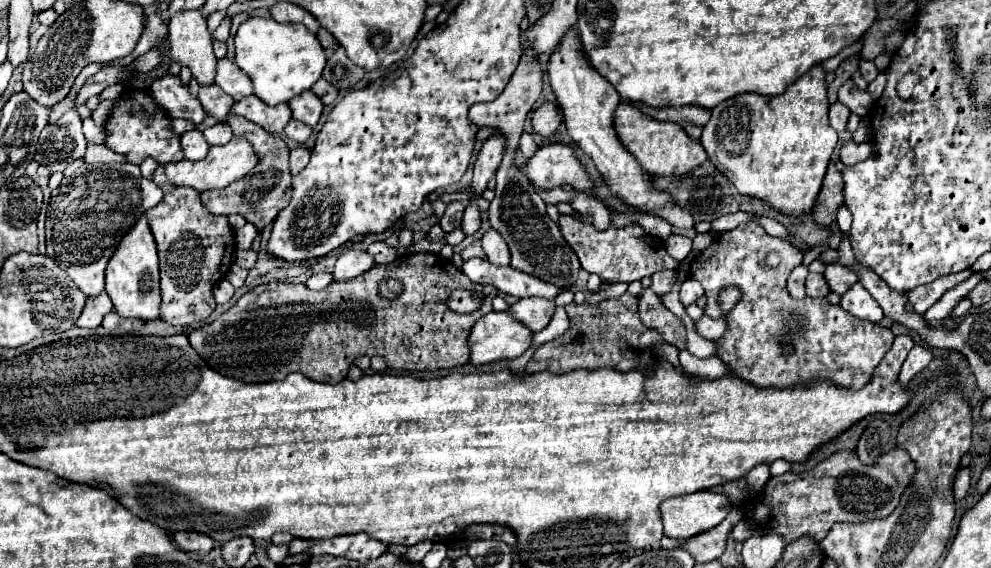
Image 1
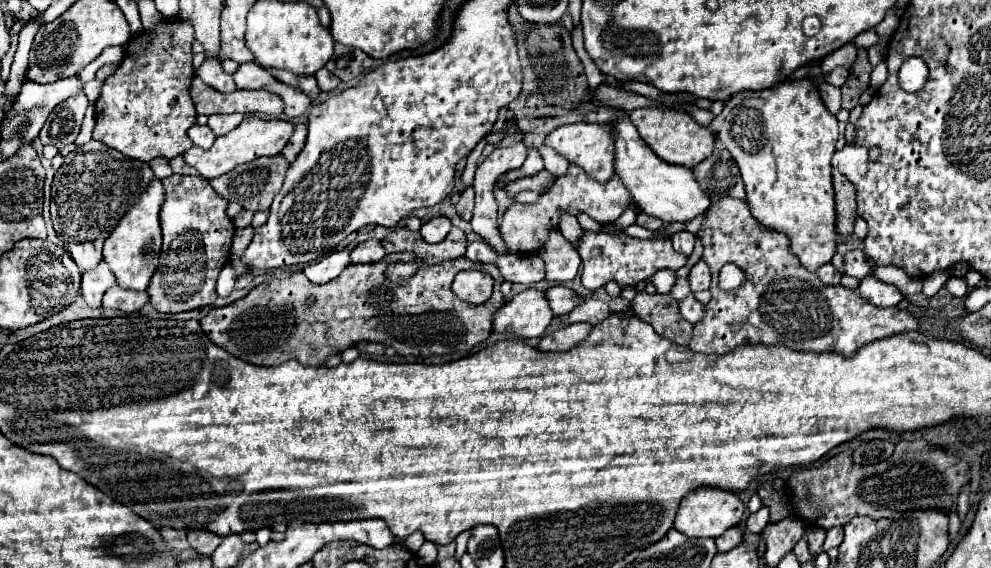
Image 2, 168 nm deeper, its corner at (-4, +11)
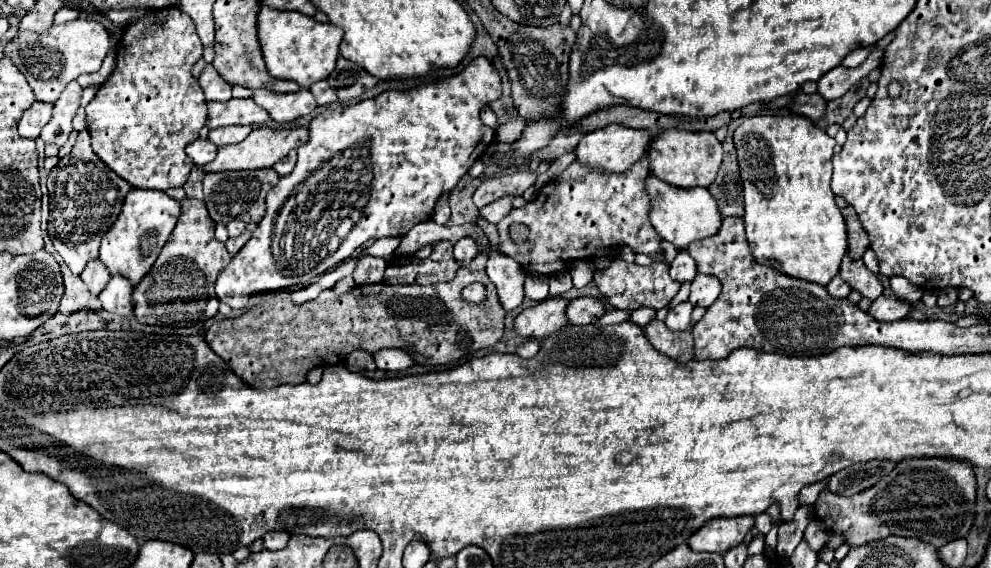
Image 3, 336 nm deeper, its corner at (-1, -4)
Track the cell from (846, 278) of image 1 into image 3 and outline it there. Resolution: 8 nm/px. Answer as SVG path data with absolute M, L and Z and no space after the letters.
M845 256L843 262L841 262L839 276L853 290L857 290L861 296L865 296L869 300L875 300L883 292L883 286L879 282L879 278L873 272L867 270L867 266L863 264L863 260L851 260L849 256Z

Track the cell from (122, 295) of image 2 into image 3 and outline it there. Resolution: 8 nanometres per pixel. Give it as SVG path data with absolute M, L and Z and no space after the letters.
M113 276L105 290L99 294L99 302L103 310L117 314L117 316L131 316L133 314L133 286L129 280L121 276Z

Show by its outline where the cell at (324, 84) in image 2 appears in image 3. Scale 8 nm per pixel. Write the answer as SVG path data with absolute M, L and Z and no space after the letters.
M321 80L321 82L313 84L309 90L311 90L311 94L315 96L317 106L329 106L329 104L333 104L333 102L337 100L337 96L335 96L333 88L329 88L329 84L327 84L325 80Z

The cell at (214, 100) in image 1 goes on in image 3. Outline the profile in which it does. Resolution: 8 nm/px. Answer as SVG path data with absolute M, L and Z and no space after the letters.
M207 64L205 70L201 72L199 84L205 92L205 100L227 102L231 98L231 86L221 76L217 76L217 70L211 64Z

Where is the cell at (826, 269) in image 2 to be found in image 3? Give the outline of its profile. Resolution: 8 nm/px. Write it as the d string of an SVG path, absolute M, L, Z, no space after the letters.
M835 276L835 278L827 284L827 290L829 290L829 294L835 296L835 298L847 298L847 294L851 292L849 284L843 282L839 276Z

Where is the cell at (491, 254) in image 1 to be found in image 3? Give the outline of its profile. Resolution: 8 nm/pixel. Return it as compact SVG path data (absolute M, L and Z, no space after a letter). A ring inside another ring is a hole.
M647 158L637 160L637 164L633 164L633 168L629 168L623 174L605 174L599 170L591 170L581 166L579 162L571 164L571 178L567 176L569 172L561 174L559 178L555 178L555 182L545 184L539 190L539 198L535 198L533 202L525 204L523 208L513 208L499 224L499 250L507 256L511 256L517 264L521 264L521 268L527 274L553 274L553 272L561 272L567 268L567 264L571 260L579 260L579 258L591 258L595 254L595 248L599 246L619 246L619 244L627 244L631 246L635 252L643 252L643 254L657 254L661 252L659 246L659 234L653 230L647 214L649 214L649 196L643 190L643 178L649 174L649 162ZM513 222L519 224L527 224L529 226L529 238L525 244L517 246L511 242L509 238L509 226Z

